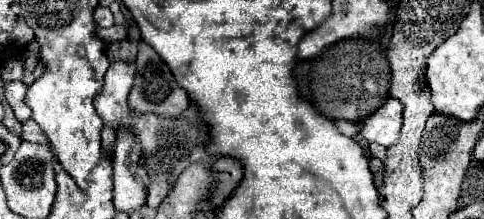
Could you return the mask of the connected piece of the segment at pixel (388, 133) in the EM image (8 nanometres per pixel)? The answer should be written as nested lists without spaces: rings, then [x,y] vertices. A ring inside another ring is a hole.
[[[386,98],[386,102],[362,122],[360,136],[368,142],[392,146],[398,140],[400,128],[402,128],[402,104],[396,98]]]

